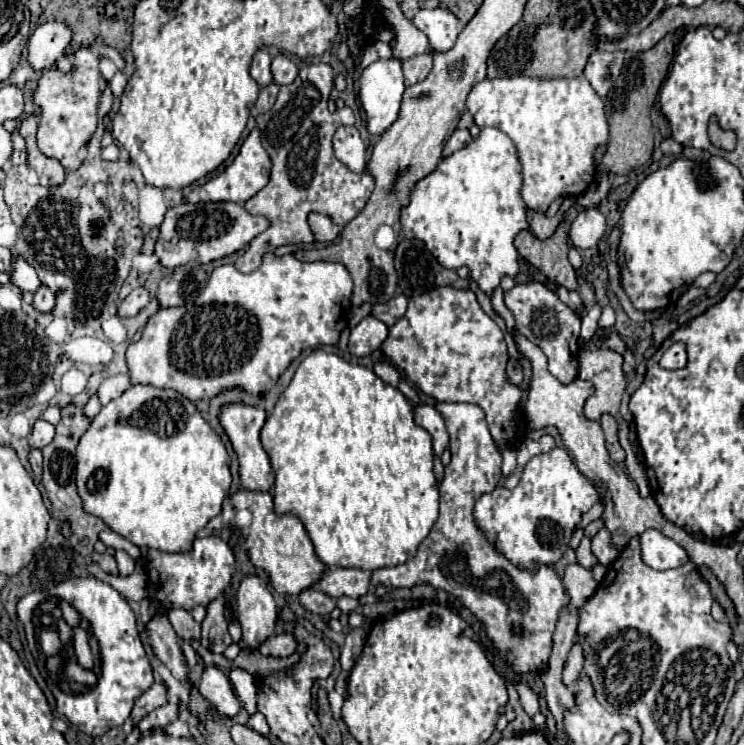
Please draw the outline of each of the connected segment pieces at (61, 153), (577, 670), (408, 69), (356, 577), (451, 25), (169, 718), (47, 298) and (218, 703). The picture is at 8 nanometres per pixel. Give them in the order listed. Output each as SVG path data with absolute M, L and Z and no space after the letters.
M87 48L75 52L73 68L69 72L61 72L57 68L47 70L35 88L33 102L39 108L39 132L37 146L47 158L55 158L67 172L77 170L83 164L83 150L98 125L99 108L99 56Z
M575 640L575 644L573 644L571 650L569 650L569 656L567 656L567 660L565 660L565 668L563 668L563 682L565 682L567 686L571 686L571 684L577 680L577 676L581 674L581 670L583 670L583 660L585 660L585 656L583 656L583 646L581 646L579 640Z
M423 52L407 60L401 60L401 64L403 64L403 74L405 74L405 86L413 86L417 82L423 82L429 76L433 68L433 58L429 52Z
M335 568L327 570L319 582L319 590L329 594L331 598L351 596L361 598L371 588L371 572L359 568Z
M443 6L427 10L421 8L415 18L413 24L427 36L429 40L429 48L433 52L447 52L453 48L459 32L463 30L463 26L459 24L459 20Z
M165 704L165 706L159 706L157 710L153 710L149 714L149 720L153 724L153 728L165 728L169 722L173 722L177 718L177 706L171 706L171 704Z
M41 286L39 292L35 292L33 298L35 298L33 308L37 312L51 312L55 308L55 294L47 286Z
M217 666L205 668L199 692L223 718L235 718L241 712L241 702L235 696L227 674Z

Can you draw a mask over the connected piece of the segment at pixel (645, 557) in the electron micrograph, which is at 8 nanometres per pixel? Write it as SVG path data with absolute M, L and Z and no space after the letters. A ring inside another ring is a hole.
M646 530L639 537L639 541L641 558L653 570L671 570L689 561L681 546L657 530Z

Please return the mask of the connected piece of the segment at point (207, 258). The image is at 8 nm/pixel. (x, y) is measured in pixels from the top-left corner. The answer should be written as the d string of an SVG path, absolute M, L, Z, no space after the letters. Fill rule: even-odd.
M181 202L179 206L167 210L165 220L159 228L161 234L155 244L155 254L159 256L159 262L167 268L177 268L191 260L199 264L209 264L213 260L221 260L243 250L255 236L259 236L269 226L271 222L265 216L253 216L235 202Z

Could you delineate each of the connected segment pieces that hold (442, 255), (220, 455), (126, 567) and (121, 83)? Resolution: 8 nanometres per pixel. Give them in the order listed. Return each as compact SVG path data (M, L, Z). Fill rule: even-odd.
M481 128L479 136L475 136L471 144L447 158L441 158L437 170L415 186L409 206L401 212L403 236L421 240L435 260L445 268L455 270L459 266L467 266L471 280L475 280L479 288L491 296L505 276L515 278L519 272L519 254L513 246L513 240L521 230L529 228L525 216L527 208L521 198L521 184L521 160L511 138L499 128Z
M141 384L131 386L121 398L111 400L91 420L89 430L81 436L79 446L77 446L77 470L75 470L75 474L77 474L77 488L79 488L79 496L83 500L83 508L89 514L99 516L113 532L125 536L135 546L139 546L139 548L159 548L163 552L187 552L187 550L191 550L191 540L195 538L195 534L201 528L205 528L205 524L221 512L221 504L223 504L225 488L227 488L225 484L231 484L229 454L227 454L221 438L213 432L213 428L197 412L195 404L191 400L183 398L181 394L177 394L175 390L159 390L155 386L141 386Z
M117 550L115 560L117 560L117 564L119 564L119 574L121 574L121 576L129 576L129 574L133 574L135 560L133 560L125 550Z
M117 72L117 74L111 78L109 88L111 88L111 92L113 92L113 96L115 96L115 98L119 98L119 96L123 94L125 84L127 84L127 78L125 78L125 74L123 74L123 72Z

